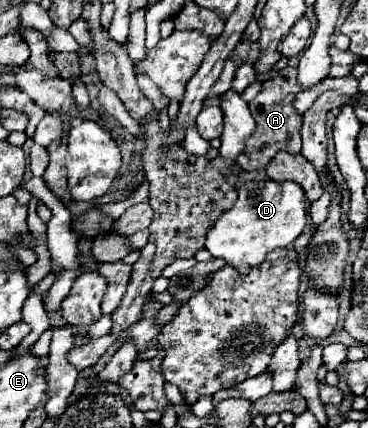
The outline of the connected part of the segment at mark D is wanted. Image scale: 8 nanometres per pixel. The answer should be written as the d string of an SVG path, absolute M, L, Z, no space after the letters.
M249 180L239 186L239 198L235 206L213 224L207 232L205 248L213 258L225 260L237 272L247 274L259 266L267 254L275 248L287 248L303 232L307 222L305 194L295 182L273 182L273 180Z

